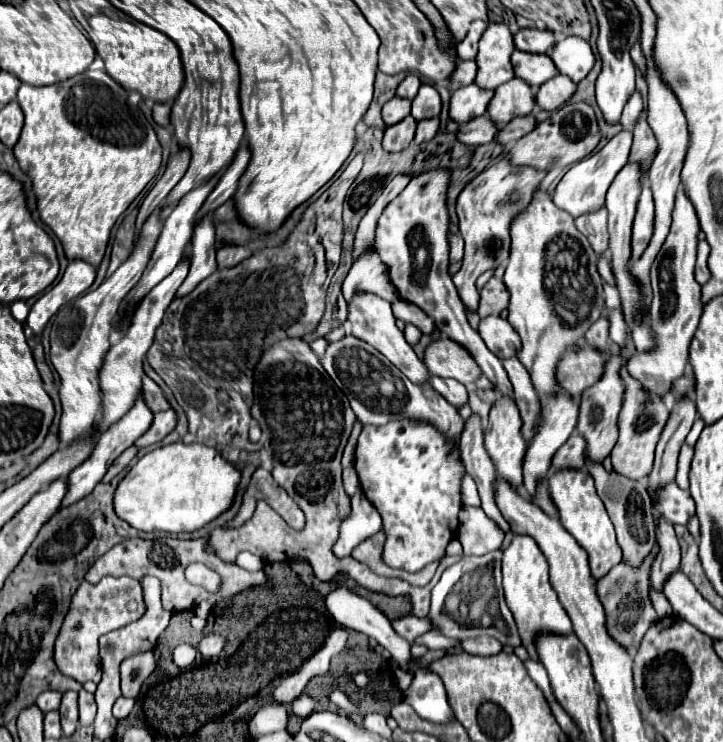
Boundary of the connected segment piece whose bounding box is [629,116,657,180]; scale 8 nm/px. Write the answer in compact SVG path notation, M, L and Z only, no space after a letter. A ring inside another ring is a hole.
M641 116L639 122L635 124L633 148L629 154L629 162L639 164L639 168L641 168L641 180L647 178L647 168L651 168L655 152L657 152L657 140L655 140L651 128L647 126L645 116Z

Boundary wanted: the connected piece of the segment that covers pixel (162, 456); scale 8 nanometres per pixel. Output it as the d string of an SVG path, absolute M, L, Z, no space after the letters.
M175 442L147 452L127 472L127 476L117 484L115 490L115 512L121 520L143 532L193 532L215 520L221 512L225 512L231 506L239 480L239 470L231 462L223 460L217 448Z

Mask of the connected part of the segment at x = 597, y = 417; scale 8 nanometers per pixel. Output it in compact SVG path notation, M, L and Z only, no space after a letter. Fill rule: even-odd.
M627 334L627 346L621 348L621 356L611 356L603 378L599 380L599 384L593 384L591 388L587 388L581 394L581 412L579 412L579 424L577 424L577 432L587 438L587 454L591 458L591 462L603 464L603 460L611 454L611 448L617 442L617 416L621 410L621 402L623 402L623 380L619 376L619 368L627 362L627 358L631 354L635 354L635 346L631 342L631 336Z

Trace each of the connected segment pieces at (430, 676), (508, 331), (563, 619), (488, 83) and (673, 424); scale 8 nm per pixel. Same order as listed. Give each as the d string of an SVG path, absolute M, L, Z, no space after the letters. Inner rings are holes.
M427 668L415 670L413 684L405 690L405 702L415 708L419 716L431 722L453 720L453 710L447 704L443 682Z
M485 316L485 318L481 318L477 332L483 338L483 342L487 344L487 348L501 360L515 356L517 350L521 348L517 332L501 316Z
M513 534L511 544L503 550L503 588L507 606L511 608L519 634L523 638L523 646L527 646L533 660L537 660L533 640L539 632L557 632L557 634L571 632L571 620L567 612L561 608L557 594L549 582L549 564L543 552L539 550L537 542L527 534Z
M497 22L489 24L479 42L479 54L477 54L479 72L475 84L481 88L495 90L499 84L505 84L511 78L515 78L511 52L515 52L515 44L509 26Z
M691 398L675 400L671 418L669 418L669 422L661 434L661 440L657 444L657 450L655 450L653 470L649 474L649 486L653 490L675 480L677 456L679 456L681 444L685 442L685 436L689 434L693 422L695 422L695 414L697 414L697 408Z

